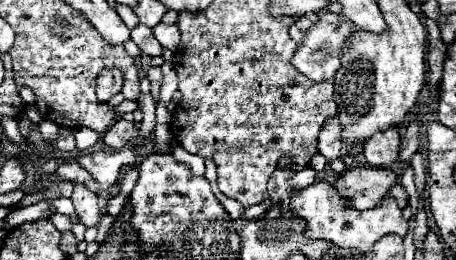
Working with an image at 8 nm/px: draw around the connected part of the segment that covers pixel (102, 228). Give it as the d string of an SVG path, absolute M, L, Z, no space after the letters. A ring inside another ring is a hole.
M105 213L101 222L98 226L98 232L96 236L96 241L101 244L105 241L105 237L107 236L107 231L111 229L111 225L113 225L113 217L108 213Z

